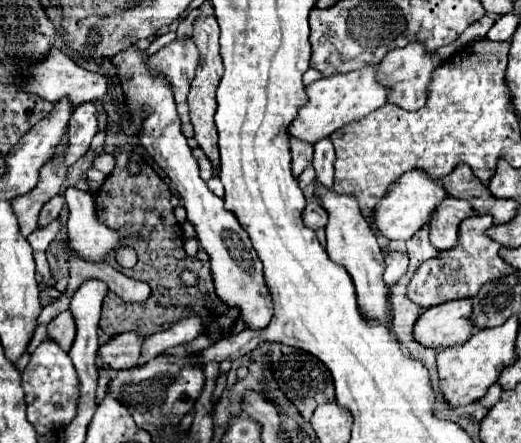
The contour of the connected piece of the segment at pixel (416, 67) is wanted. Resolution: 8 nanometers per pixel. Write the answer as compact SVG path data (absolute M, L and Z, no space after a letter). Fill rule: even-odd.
M411 42L405 48L391 50L379 64L379 82L391 88L389 102L403 106L405 110L419 110L427 102L427 90L437 66L443 64L443 58L437 52L425 50L421 42Z

